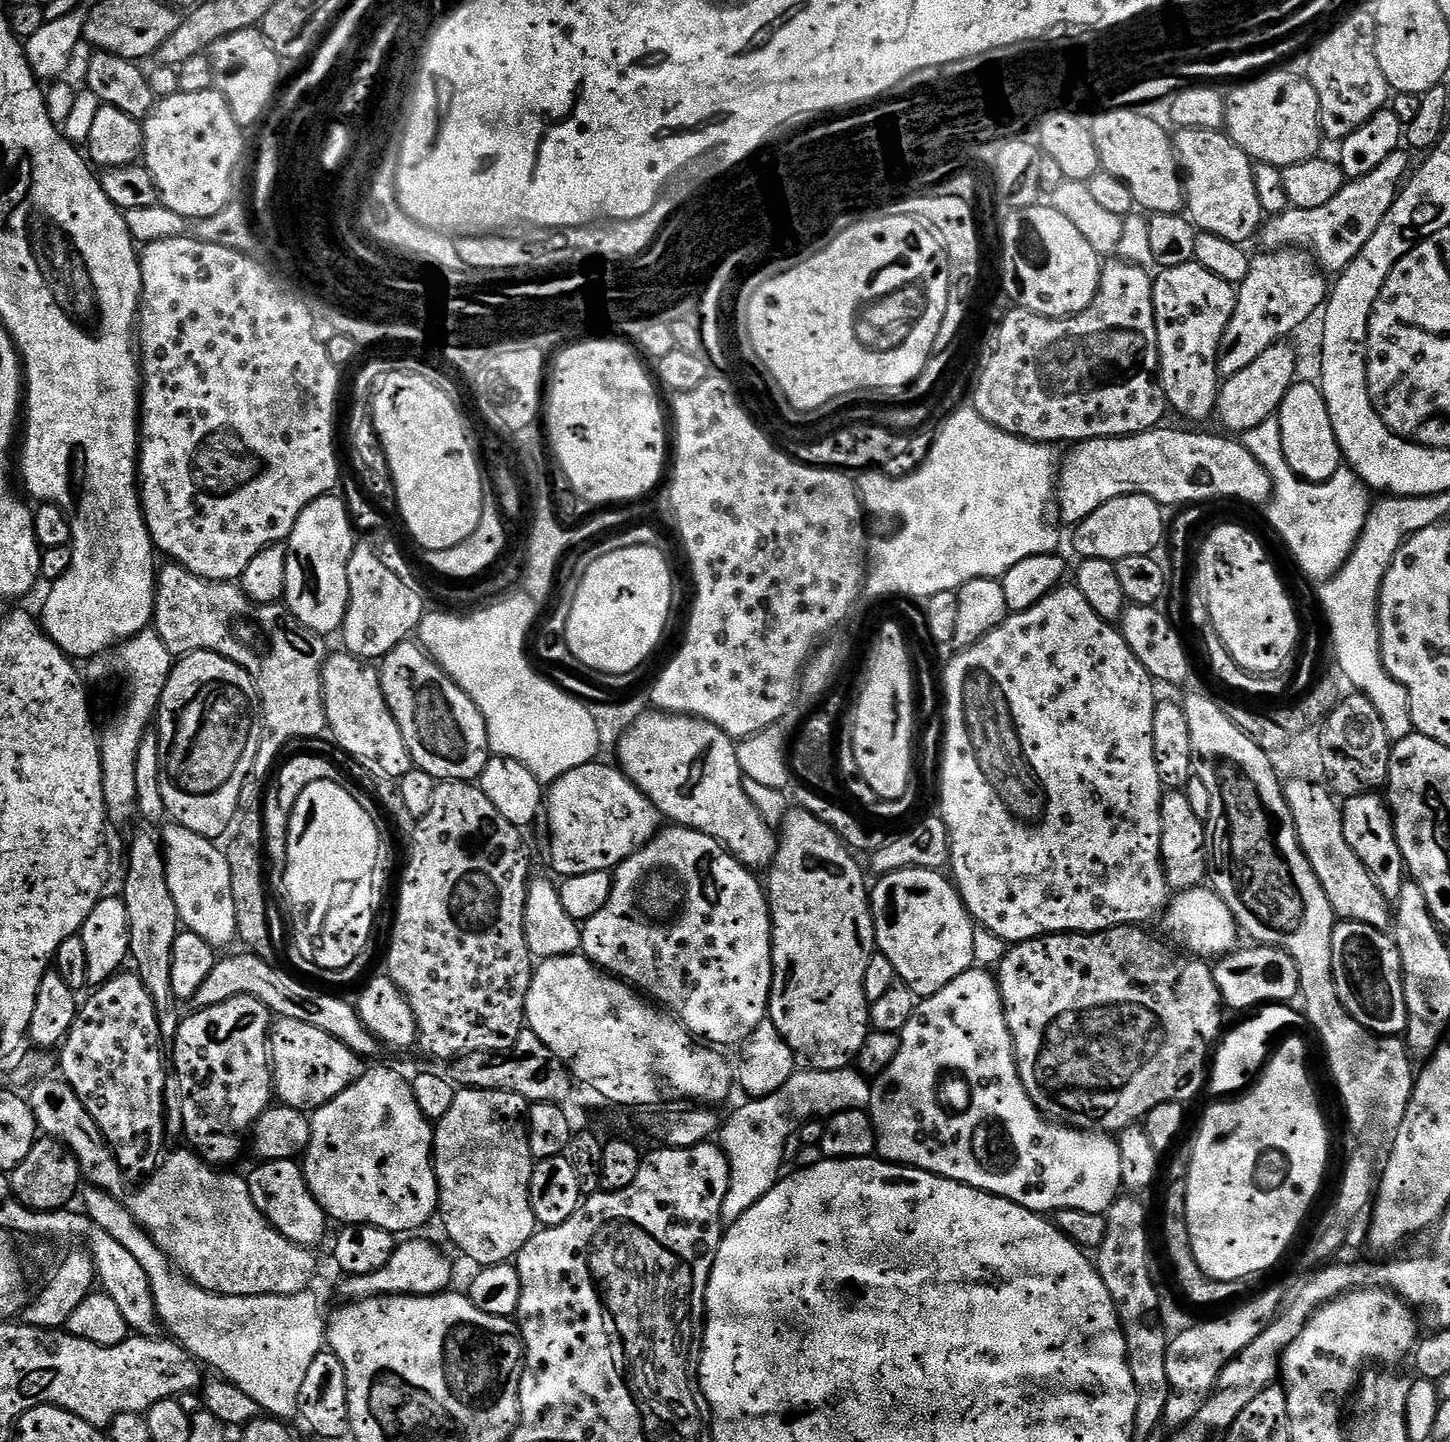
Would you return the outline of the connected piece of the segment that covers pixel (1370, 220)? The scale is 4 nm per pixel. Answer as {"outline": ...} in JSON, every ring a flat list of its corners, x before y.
{"outline":[[1404,150,1390,154,1390,158,1382,162,1382,166,1370,170,1370,174,1362,178,1348,180,1344,188,1338,190,1334,198,1330,198,1330,202,1325,202,1322,206,1314,206,1314,210,1302,210,1289,206,1284,212,1273,215,1263,225,1258,240,1261,240,1264,243,1263,247,1268,250,1310,249,1312,259,1325,273,1343,272,1366,246,1366,242,1370,242,1374,230,1378,230,1382,218,1386,218,1390,206,1396,201,1410,172,1407,154,1409,155]]}

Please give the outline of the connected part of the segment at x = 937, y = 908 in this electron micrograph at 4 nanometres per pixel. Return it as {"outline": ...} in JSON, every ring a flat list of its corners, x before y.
{"outline":[[925,868,894,870,875,882,877,884,873,883,870,888,870,903,876,946,882,955,890,958,899,983,905,984,917,998,933,996,942,990,942,986,950,986,954,978,973,968,976,964,974,936,978,928,964,905,964,899,956,891,955,883,943,871]]}

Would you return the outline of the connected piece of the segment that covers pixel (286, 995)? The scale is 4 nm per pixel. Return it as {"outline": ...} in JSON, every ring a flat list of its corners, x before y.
{"outline":[[240,950,237,956,221,955,217,959,214,970,202,982,198,994,190,1001,193,1009,199,1010,218,1006,218,1002,226,1002,235,996,249,996,262,1006,266,1006,273,1017,294,1022,306,1022,306,1026,314,1026,317,1030,326,1030,330,1038,338,1038,342,1046,354,1050,354,1054,365,1061,372,1062,376,1055,382,1051,382,1045,376,1037,366,1030,362,1018,356,1012,356,1005,350,999,343,1000,340,996,331,996,328,992,319,992,300,980,295,980,288,972,275,968,275,963,263,960,253,952]]}

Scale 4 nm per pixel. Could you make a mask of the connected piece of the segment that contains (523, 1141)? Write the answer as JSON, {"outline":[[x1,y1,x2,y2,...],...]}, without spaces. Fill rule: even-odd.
{"outline":[[460,1088,454,1098,454,1106,446,1113,434,1128,434,1163,436,1166,436,1181,440,1187,440,1202,438,1205,438,1220,444,1223,444,1232,452,1239,452,1244,464,1256,469,1256,476,1266,486,1264,509,1263,526,1242,530,1242,532,1235,538,1231,538,1225,534,1218,534,1210,530,1206,530,1178,532,1177,532,1151,528,1141,528,1129,526,1127,526,1102,518,1094,503,1092,502,1090,490,1090,489,1088]]}

